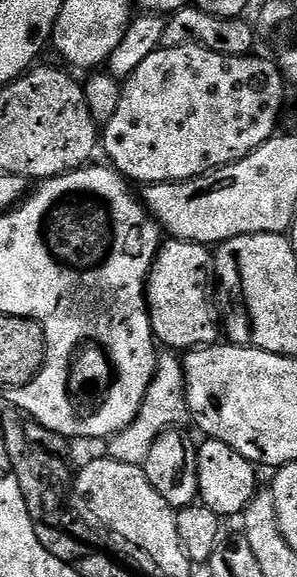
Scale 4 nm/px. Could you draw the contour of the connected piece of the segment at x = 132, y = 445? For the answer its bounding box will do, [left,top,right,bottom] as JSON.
[109,353,187,467]

